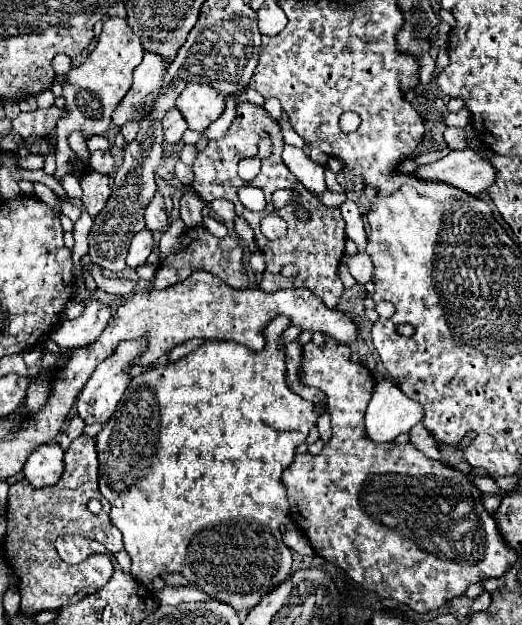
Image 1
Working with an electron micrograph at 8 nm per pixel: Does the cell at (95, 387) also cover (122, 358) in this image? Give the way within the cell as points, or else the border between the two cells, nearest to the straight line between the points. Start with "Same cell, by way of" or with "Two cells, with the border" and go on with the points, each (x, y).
Same cell, by way of (108, 374)

